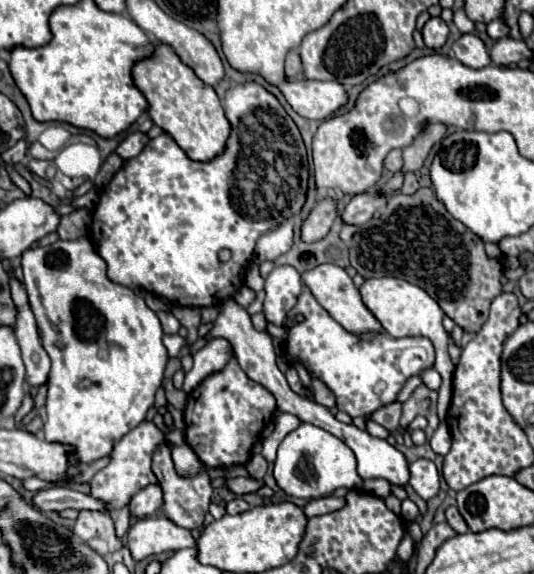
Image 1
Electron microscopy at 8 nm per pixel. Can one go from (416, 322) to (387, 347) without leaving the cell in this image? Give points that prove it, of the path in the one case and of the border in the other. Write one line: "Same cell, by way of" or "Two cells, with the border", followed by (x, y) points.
Two cells, with the border (385, 333), (388, 333), (392, 338), (397, 339), (405, 337), (429, 338), (432, 341), (434, 348), (436, 349), (436, 360), (433, 368)

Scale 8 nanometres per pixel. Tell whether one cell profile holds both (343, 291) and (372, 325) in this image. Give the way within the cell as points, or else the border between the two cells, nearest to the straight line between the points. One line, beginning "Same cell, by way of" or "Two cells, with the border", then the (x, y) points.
Same cell, by way of (358, 306)

